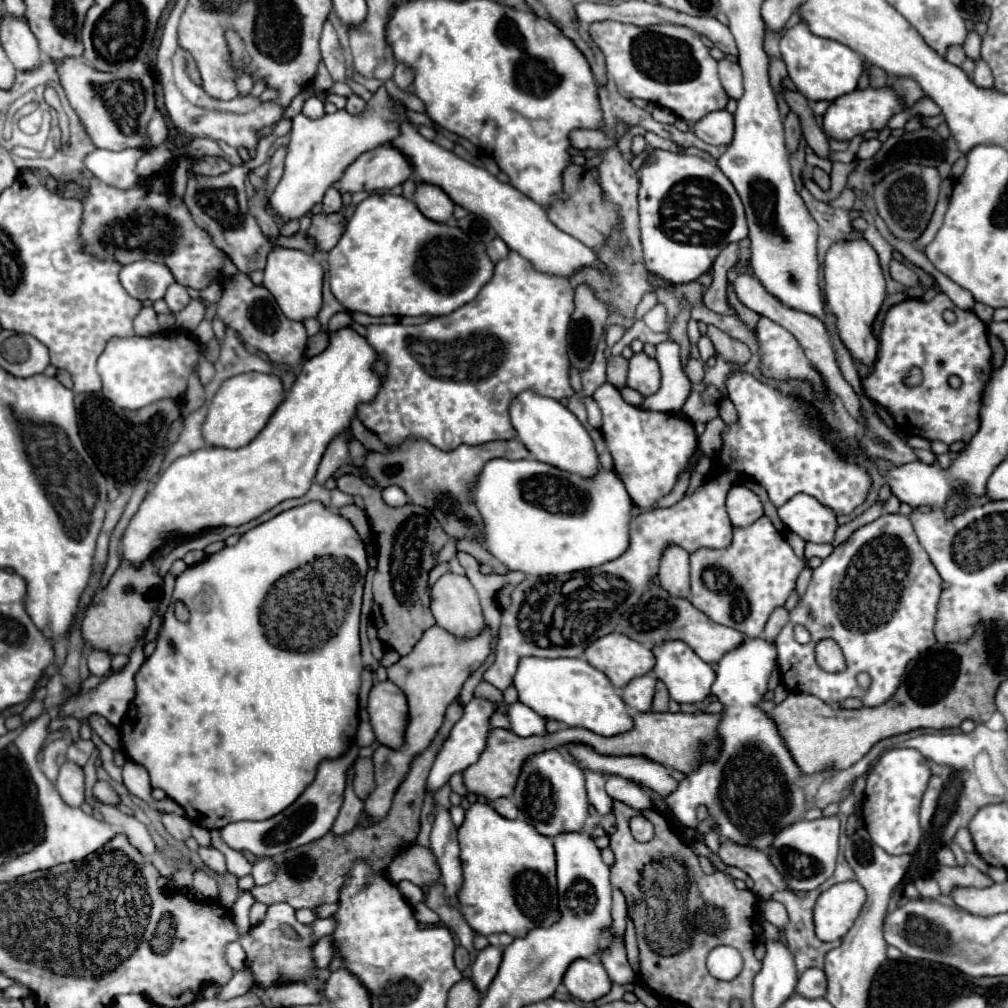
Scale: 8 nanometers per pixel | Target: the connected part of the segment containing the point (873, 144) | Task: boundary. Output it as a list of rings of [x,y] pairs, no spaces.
[[[880,139],[864,141],[864,143],[860,145],[860,149],[858,149],[858,159],[870,159],[870,157],[874,157],[874,155],[880,151],[880,147],[882,147]]]

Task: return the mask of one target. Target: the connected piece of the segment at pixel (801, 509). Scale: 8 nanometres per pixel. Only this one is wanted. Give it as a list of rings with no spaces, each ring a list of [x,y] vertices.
[[[794,495],[788,503],[778,507],[782,523],[798,533],[804,541],[812,543],[832,543],[838,529],[836,515],[830,507],[822,505],[812,495]]]

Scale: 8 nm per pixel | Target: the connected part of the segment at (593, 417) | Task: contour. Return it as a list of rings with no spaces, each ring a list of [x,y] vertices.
[[[584,397],[584,407],[586,407],[586,411],[588,411],[588,421],[590,421],[590,425],[596,427],[596,429],[600,429],[600,425],[602,425],[602,415],[600,415],[600,409],[598,409],[598,405],[594,403],[594,399],[592,399],[592,397]]]

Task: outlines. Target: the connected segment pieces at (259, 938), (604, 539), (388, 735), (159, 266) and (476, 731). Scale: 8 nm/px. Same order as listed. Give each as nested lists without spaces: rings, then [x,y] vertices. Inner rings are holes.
[[[274,903],[270,905],[270,923],[260,923],[254,925],[254,973],[264,977],[264,983],[256,983],[258,987],[270,987],[276,983],[308,983],[314,985],[316,989],[324,987],[324,981],[314,975],[314,961],[312,961],[312,929],[308,925],[298,923],[296,911],[288,903]],[[280,925],[292,925],[292,927],[302,927],[302,939],[288,939],[280,933]]]
[[[492,459],[484,465],[484,469],[478,475],[478,485],[476,485],[476,507],[482,515],[484,521],[484,541],[486,541],[486,549],[502,563],[506,565],[510,571],[522,571],[526,575],[562,575],[562,573],[572,573],[572,571],[582,571],[582,569],[590,569],[590,567],[598,567],[606,561],[612,561],[616,557],[620,557],[624,553],[624,549],[628,549],[628,525],[630,525],[630,509],[632,509],[632,499],[624,487],[624,483],[620,481],[620,477],[614,471],[600,471],[596,477],[592,479],[582,479],[576,477],[572,473],[566,473],[558,467],[552,467],[548,463],[536,461],[536,459],[520,459],[520,461],[510,461],[510,459]]]
[[[392,681],[376,683],[368,695],[368,715],[376,741],[398,749],[404,743],[408,707],[404,693]]]
[[[136,261],[130,265],[124,265],[120,271],[120,281],[124,289],[144,301],[150,297],[150,291],[156,287],[156,299],[162,299],[166,289],[176,281],[170,269],[164,263],[154,261]]]
[[[472,699],[466,707],[464,707],[464,715],[462,719],[454,725],[452,733],[448,735],[448,739],[444,741],[444,747],[442,751],[438,753],[432,769],[430,769],[430,775],[428,775],[428,781],[426,781],[426,789],[428,791],[438,791],[442,785],[448,783],[448,779],[454,775],[454,773],[462,773],[468,765],[476,763],[480,753],[484,751],[484,741],[490,733],[490,715],[496,711],[496,707],[486,701],[486,699]]]

